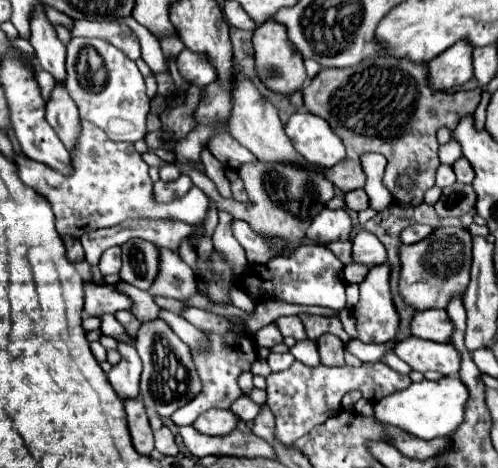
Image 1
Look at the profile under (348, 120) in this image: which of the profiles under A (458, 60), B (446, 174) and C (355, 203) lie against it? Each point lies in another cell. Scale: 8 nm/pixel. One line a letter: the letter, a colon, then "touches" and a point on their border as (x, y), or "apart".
A: touches (433, 87)
B: touches (435, 173)
C: touches (354, 190)

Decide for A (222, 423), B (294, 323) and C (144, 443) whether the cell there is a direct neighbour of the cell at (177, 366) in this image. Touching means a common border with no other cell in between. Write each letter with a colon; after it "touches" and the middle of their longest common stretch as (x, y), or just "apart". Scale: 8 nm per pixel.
A: apart
B: apart
C: touches (144, 404)

